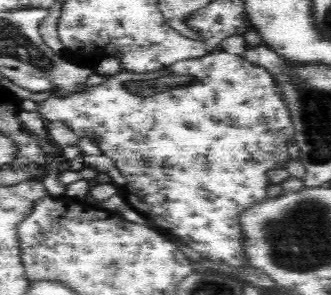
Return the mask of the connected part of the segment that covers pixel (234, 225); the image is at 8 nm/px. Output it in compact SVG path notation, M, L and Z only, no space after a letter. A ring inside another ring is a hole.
M218 49L202 58L178 61L152 73L121 70L117 74L106 75L102 84L91 86L82 94L44 100L37 112L45 121L63 122L80 138L95 136L101 153L110 157L122 176L126 177L122 189L125 200L158 228L164 228L168 236L178 236L184 244L208 260L228 266L247 264L239 218L252 205L267 200L266 188L271 182L266 172L287 165L290 155L286 141L295 136L288 104L265 68L250 64L243 55ZM160 76L194 76L194 79L144 98L131 94L124 87L125 82L156 80Z

